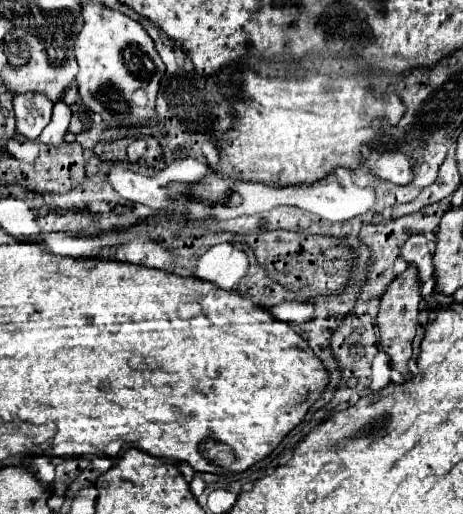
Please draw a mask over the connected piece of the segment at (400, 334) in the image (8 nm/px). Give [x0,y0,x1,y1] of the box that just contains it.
[378,267,422,371]

